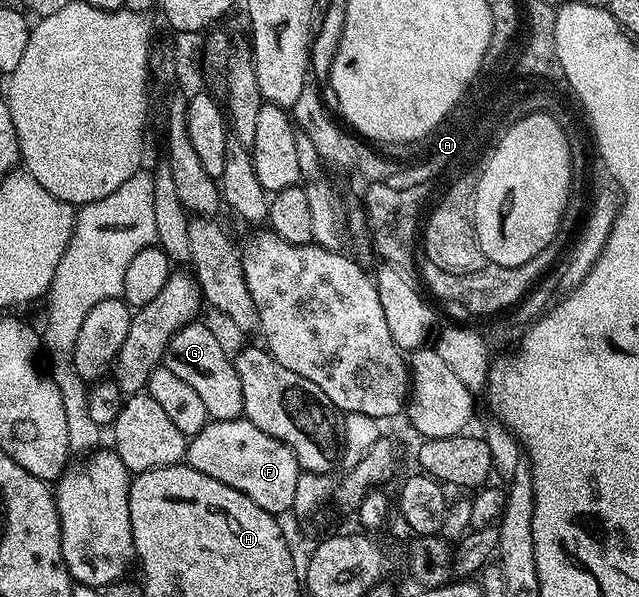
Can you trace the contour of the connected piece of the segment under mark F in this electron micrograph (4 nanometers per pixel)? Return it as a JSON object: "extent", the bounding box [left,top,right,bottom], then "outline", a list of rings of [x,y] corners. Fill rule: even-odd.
{"extent":[185,416,301,516],"outline":[[[242,416],[220,422],[208,421],[201,432],[190,435],[185,462],[197,468],[197,472],[205,472],[205,476],[229,484],[229,488],[237,488],[237,492],[249,496],[253,504],[276,516],[291,510],[301,473],[290,448],[269,436],[269,432],[261,432],[257,424]]]}

